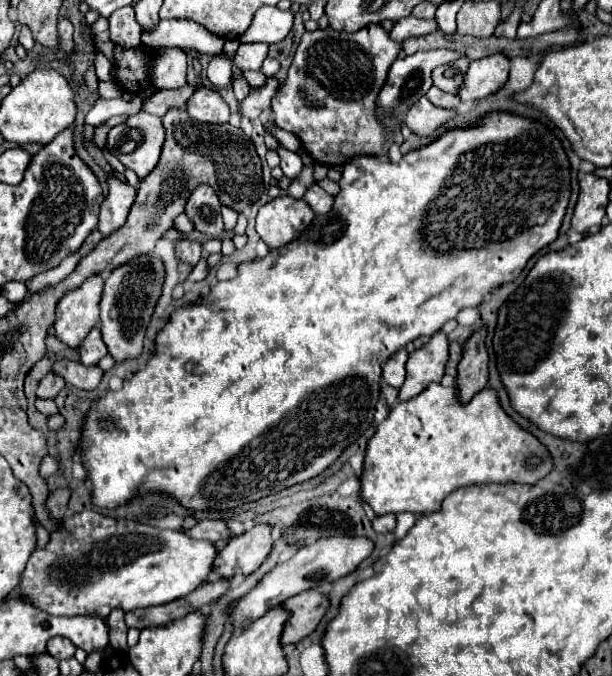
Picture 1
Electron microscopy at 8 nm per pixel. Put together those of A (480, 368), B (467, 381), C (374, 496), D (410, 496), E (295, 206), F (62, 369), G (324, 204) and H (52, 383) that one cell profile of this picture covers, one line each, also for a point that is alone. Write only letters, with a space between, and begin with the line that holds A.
A B
C D
E
F
G
H

